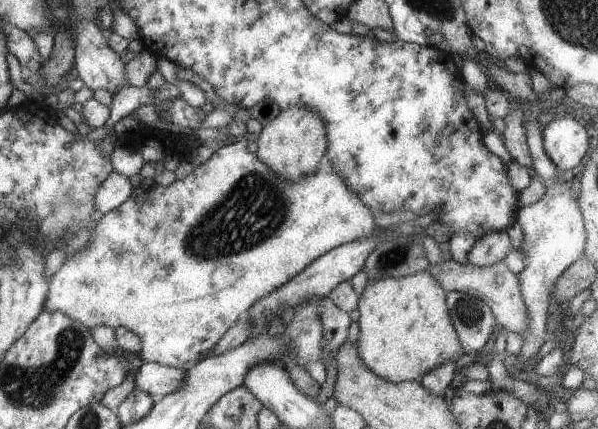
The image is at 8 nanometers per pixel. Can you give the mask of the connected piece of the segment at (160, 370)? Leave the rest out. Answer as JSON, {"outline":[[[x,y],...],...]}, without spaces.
{"outline":[[[143,362],[135,373],[135,387],[155,398],[178,392],[185,382],[182,368],[164,366],[156,362]]]}

